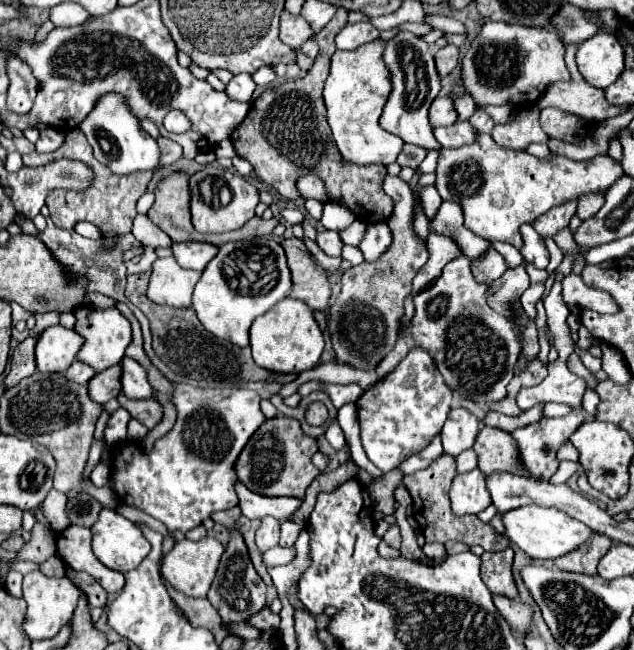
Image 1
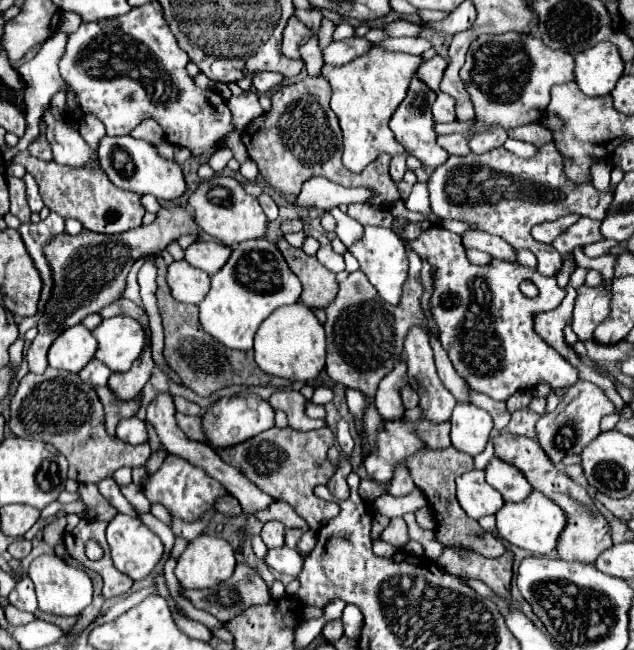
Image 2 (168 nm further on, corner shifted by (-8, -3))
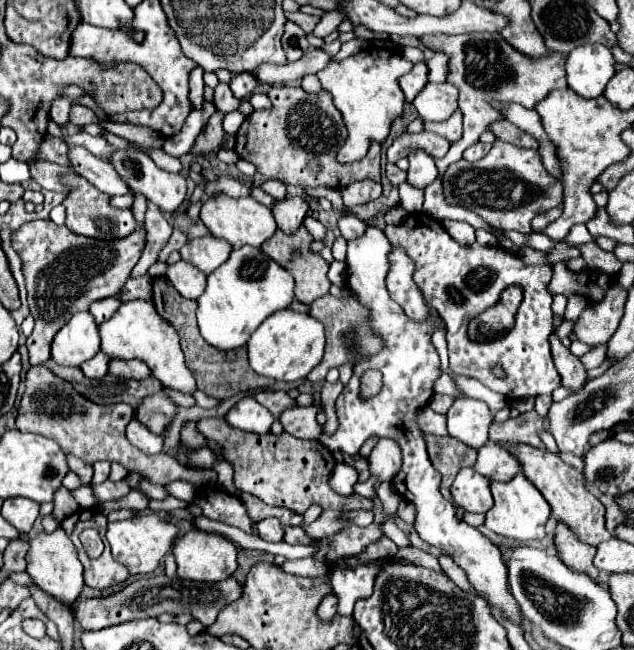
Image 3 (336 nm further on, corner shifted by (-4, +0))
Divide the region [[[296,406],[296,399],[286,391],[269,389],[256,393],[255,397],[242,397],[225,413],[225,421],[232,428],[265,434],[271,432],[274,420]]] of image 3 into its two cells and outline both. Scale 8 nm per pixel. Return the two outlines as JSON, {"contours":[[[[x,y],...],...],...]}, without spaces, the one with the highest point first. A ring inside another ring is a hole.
{"contours":[[[[267,390],[256,393],[256,401],[262,404],[264,408],[272,413],[275,420],[279,420],[284,411],[297,406],[296,399],[293,399],[286,391]]],[[[251,396],[242,397],[234,407],[225,413],[225,421],[229,427],[251,433],[271,432],[274,420],[272,413]]]]}

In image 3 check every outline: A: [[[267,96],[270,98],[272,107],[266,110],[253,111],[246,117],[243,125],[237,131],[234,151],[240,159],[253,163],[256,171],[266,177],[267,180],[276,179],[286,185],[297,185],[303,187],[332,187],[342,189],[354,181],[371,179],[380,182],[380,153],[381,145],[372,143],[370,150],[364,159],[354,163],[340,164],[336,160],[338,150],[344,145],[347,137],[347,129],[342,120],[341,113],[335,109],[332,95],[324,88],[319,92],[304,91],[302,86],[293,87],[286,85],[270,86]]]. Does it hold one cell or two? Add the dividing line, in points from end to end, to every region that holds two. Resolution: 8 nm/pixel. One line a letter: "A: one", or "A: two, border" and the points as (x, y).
A: one

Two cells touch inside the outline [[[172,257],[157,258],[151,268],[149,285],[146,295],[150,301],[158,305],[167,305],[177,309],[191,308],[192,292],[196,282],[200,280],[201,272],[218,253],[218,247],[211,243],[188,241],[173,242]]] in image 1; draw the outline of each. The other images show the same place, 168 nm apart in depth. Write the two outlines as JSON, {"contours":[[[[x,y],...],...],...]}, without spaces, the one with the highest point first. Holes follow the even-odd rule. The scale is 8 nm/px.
{"contours":[[[[199,241],[173,242],[171,247],[174,259],[182,268],[199,272],[203,272],[219,249]]],[[[172,257],[157,258],[151,268],[146,295],[158,305],[191,308],[192,292],[201,272],[184,269]]]]}

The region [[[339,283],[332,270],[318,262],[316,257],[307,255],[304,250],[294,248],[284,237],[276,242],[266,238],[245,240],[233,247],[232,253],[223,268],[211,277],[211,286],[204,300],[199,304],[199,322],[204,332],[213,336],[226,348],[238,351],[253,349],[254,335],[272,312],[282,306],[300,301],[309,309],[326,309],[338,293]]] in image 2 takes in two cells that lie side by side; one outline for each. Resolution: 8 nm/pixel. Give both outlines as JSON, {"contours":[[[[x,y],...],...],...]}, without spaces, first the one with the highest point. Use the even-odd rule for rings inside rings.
{"contours":[[[[284,237],[278,238],[275,246],[281,252],[288,267],[300,279],[302,293],[301,304],[309,309],[326,309],[338,293],[339,283],[332,270],[318,262],[316,257],[307,255],[304,250],[294,248]]],[[[266,238],[245,240],[233,247],[226,264],[211,277],[209,292],[199,304],[200,326],[226,348],[251,350],[260,324],[277,308],[298,302],[301,293],[300,279],[288,267],[275,242]]]]}

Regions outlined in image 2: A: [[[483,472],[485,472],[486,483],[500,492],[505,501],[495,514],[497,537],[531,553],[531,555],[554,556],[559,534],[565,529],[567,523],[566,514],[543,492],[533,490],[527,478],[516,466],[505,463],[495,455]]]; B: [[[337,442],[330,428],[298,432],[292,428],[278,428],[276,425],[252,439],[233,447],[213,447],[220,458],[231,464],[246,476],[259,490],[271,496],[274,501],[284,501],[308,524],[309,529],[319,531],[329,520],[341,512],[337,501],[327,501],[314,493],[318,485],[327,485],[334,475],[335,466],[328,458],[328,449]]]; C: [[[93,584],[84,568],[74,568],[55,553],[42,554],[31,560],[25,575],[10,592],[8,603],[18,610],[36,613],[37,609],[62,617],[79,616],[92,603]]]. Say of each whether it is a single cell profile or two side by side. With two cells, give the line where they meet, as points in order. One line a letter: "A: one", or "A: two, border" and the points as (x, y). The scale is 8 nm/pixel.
A: two, border (533, 490), (520, 501), (505, 501)
B: one
C: two, border (24, 575), (33, 584), (38, 607)

